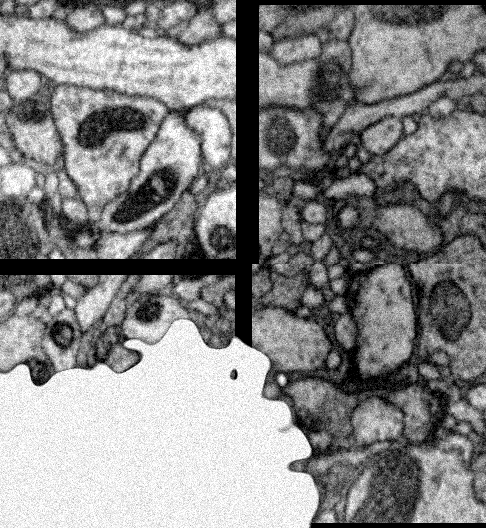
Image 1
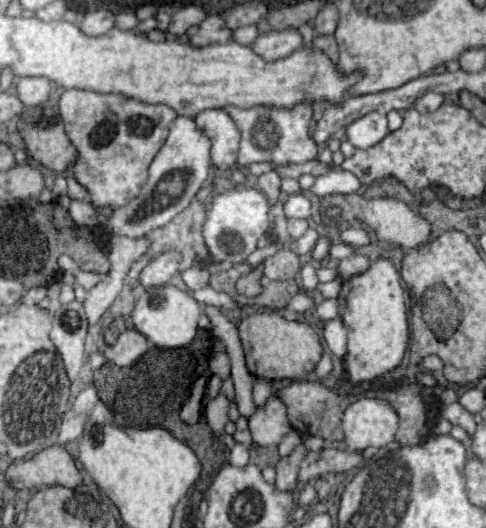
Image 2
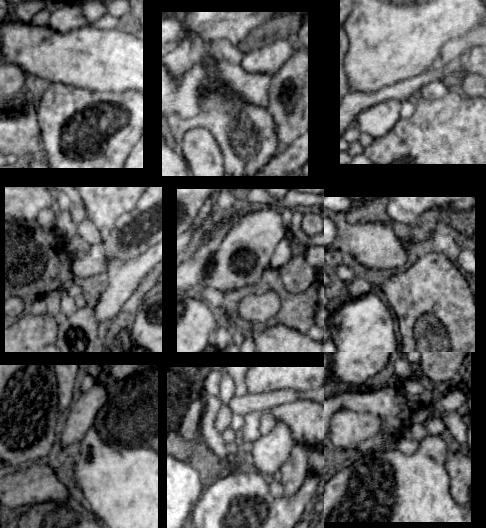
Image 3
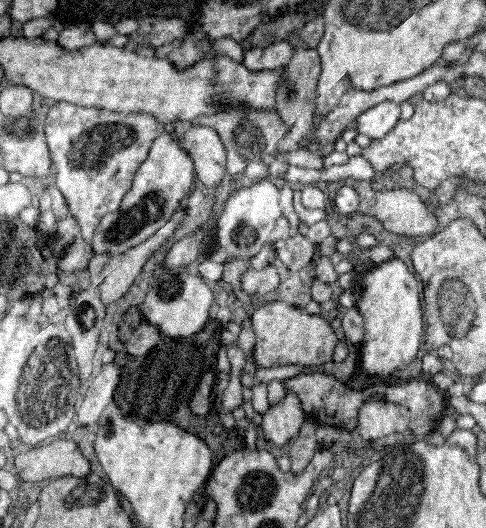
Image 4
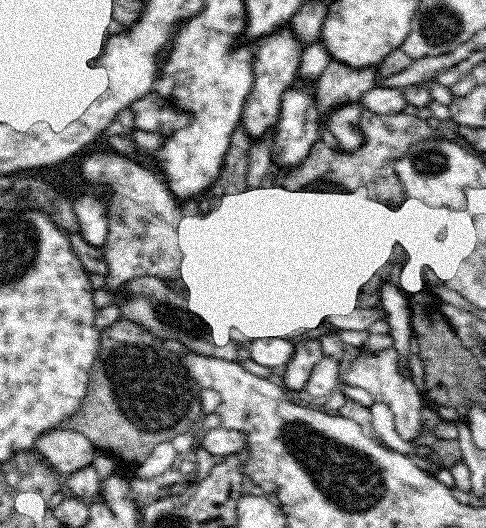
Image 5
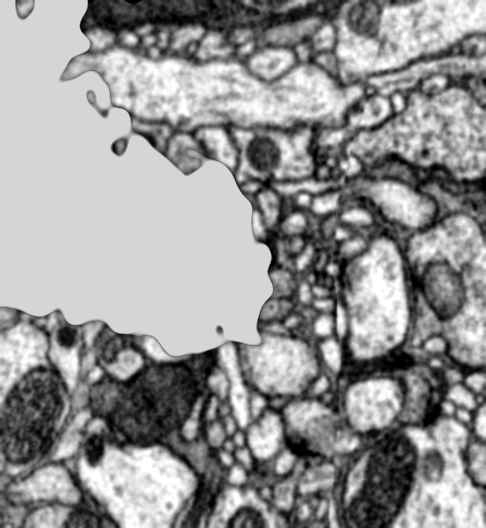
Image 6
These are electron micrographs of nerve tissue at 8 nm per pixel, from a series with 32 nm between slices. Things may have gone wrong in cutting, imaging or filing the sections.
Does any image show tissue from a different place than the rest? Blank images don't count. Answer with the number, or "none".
5

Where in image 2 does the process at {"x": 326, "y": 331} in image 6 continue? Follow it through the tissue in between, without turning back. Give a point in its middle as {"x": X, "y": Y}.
{"x": 329, "y": 310}

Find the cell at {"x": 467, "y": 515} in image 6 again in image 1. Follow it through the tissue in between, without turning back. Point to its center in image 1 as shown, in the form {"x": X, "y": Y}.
{"x": 416, "y": 510}

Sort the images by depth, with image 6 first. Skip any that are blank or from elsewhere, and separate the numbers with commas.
6, 2, 1, 4, 3

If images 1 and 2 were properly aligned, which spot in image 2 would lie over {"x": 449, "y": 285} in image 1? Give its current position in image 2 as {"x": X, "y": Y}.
{"x": 441, "y": 290}

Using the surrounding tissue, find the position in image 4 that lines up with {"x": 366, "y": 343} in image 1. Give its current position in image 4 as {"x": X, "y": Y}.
{"x": 372, "y": 337}

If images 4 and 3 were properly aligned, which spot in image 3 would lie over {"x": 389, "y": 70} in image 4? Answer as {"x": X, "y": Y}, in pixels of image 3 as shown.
{"x": 390, "y": 68}

